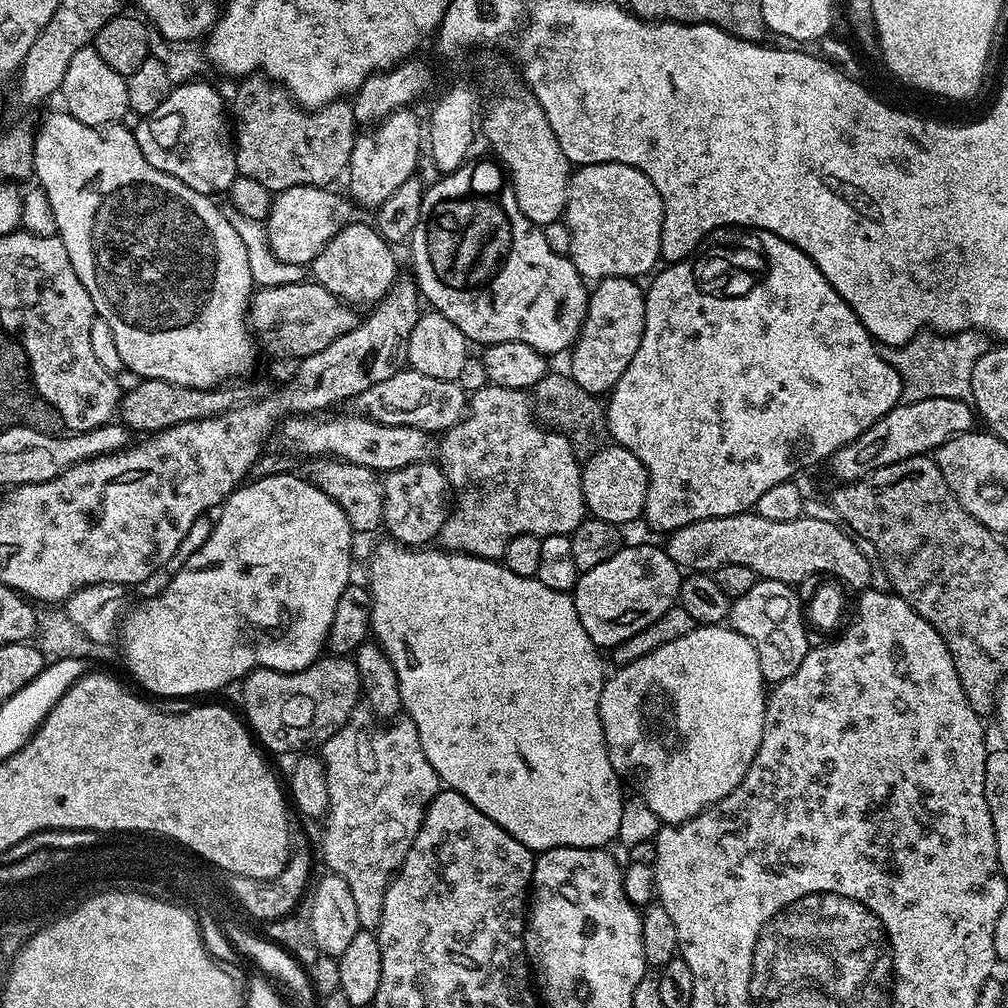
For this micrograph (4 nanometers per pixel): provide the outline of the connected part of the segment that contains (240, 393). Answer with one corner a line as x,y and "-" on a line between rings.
141,379
129,392
127,389
121,395
118,420
133,433
151,434
166,430
170,426
178,426
182,422
194,422
202,418
217,416
249,399
250,393
246,389
232,387
191,388
190,386
178,386
174,382
165,380

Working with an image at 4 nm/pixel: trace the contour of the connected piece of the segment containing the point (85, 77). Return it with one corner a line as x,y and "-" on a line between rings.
94,46
78,50
78,54
70,58
70,67
66,69
66,78
62,78
59,95
64,96
63,107
68,113
86,126
103,128
123,121
123,116
130,112
126,77
111,68

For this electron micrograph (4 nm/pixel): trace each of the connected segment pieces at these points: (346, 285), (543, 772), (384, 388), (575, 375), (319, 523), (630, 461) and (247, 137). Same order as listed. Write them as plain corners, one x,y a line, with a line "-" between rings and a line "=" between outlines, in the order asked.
353,222
347,224
342,230
338,230
338,234
334,234
334,238
330,242
326,242
324,249
318,253
310,265
310,276
315,283
321,284
327,292
334,294
338,300
342,300
346,304
375,306
380,303
380,300
390,290
390,286
398,278
396,256
392,252
395,252
393,245
383,240
371,223
=
395,542
387,543
380,544
373,550
372,561
368,564
369,581
367,580
367,583
370,585
372,594
372,626
370,632
374,637
375,643
379,644
381,650
390,658
390,662
394,666
394,674
398,674
400,702
403,711
406,713
407,719
414,722
414,726
418,730
418,742
422,742
422,754
426,754
430,766
434,766
441,785
447,786
451,791
462,794
474,807
482,810
482,814
486,814
486,818
498,822
498,826
502,826
502,830
506,830
506,834
518,838
518,842
522,842
522,846
529,848
533,854
539,854
551,848
604,848
608,846
611,840
615,841
618,837
618,825
622,822
622,806
626,799
626,793
620,789
622,781
616,775
614,766
610,762
610,754
608,753
606,738
600,721
600,695
604,689
606,671
604,672
604,660
600,657
603,656
601,649
597,648
596,643
590,638
590,634
586,634
586,630
578,618
578,610
576,609
576,604
572,601
571,595
558,590
550,590
550,586
546,586
540,580
537,580
535,576
514,574
509,568
504,567
503,563
495,560
483,560
477,556
466,556
463,552
449,552
436,546
419,548
=
401,370
386,378
386,382
378,382
370,386
370,390
362,390
362,394
353,398
350,404
356,407
353,408
355,415
365,416
379,424
410,426
429,434
443,434
466,415
469,399
469,393
464,392
455,380
430,378
430,374
=
611,276
591,285
588,309
576,343
570,349
570,375
582,390
597,398
611,393
618,378
626,374
626,366
630,366
630,358
634,358
638,342
642,342
642,330
646,326
645,289
636,284
639,283
631,276
=
280,472
277,476
264,476
261,480
253,479
245,482
228,495
219,509
220,517
215,517
212,533
206,542
202,542
202,550
190,554
178,571
171,573
168,585
161,590
160,596
152,596
140,609
129,611
123,617
118,629
118,645
124,651
124,664
128,672
145,688
145,693
153,692
163,698
195,698
203,692
216,692
227,684
235,685
243,681
253,668
269,668
279,672
297,672
309,668
313,662
321,659
328,642
330,622
334,618
334,609
338,607
338,597
342,590
353,579
352,576
352,539
354,533
342,506
323,492
311,479
291,476
288,472
=
605,446
583,461
580,469
585,509
595,519
605,520
617,526
625,526
631,520
639,521
644,515
648,471
630,450
619,446
=
253,74
237,84
240,85
236,88
236,97
230,100
230,112
234,117
236,171
239,175
262,182
268,192
275,194
285,192
290,186
332,186
339,176
341,179
347,173
358,135
355,110
347,99
335,100
319,110
309,110
300,107
287,90
263,74

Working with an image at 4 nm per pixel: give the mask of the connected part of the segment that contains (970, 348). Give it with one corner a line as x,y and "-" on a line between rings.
925,330
901,348
884,348
882,355
886,363
894,366
894,370
900,375
905,401
926,398
962,400
971,397
974,366
989,347
989,337
975,330
948,335

